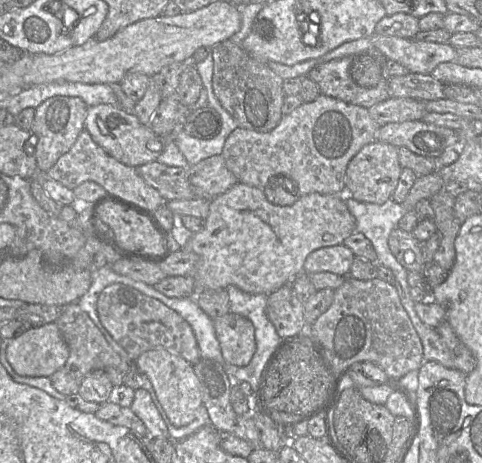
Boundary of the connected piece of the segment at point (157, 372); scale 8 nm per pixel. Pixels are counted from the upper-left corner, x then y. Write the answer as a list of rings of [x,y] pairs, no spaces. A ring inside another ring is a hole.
[[[165,349],[146,351],[136,361],[131,362],[151,381],[157,399],[171,424],[183,427],[194,420],[197,409],[202,405],[202,397],[200,384],[191,364]]]

